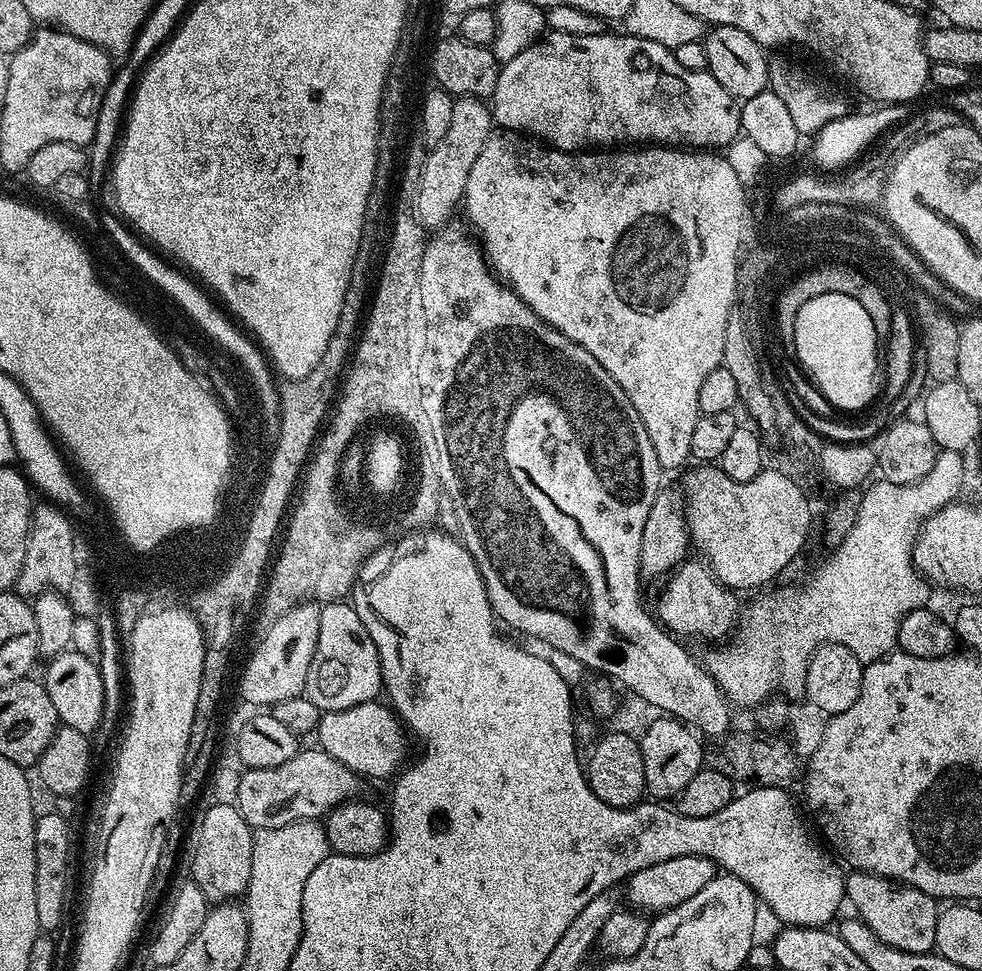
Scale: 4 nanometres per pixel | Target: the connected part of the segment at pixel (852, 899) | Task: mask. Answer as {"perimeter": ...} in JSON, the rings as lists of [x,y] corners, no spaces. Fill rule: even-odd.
{"perimeter":[[[869,872],[847,873],[844,882],[847,903],[856,907],[855,915],[882,940],[903,952],[932,952],[936,946],[938,904],[922,890],[875,876]]]}

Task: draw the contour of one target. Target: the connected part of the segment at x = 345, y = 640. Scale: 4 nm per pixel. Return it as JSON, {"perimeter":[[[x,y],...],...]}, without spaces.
{"perimeter":[[[348,602],[325,603],[318,618],[318,646],[304,683],[303,695],[308,696],[309,705],[321,713],[346,710],[377,699],[383,683],[378,646],[374,646],[374,638],[362,626],[355,608]]]}

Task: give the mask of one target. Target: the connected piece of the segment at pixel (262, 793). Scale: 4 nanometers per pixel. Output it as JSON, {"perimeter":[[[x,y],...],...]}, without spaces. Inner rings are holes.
{"perimeter":[[[313,746],[313,748],[308,748],[305,750],[297,751],[294,758],[290,758],[290,762],[282,762],[282,766],[270,766],[269,768],[249,768],[244,770],[241,774],[241,782],[238,786],[238,794],[236,800],[236,806],[240,809],[240,813],[243,814],[244,820],[249,826],[254,830],[259,830],[261,828],[281,828],[287,824],[293,824],[299,820],[314,820],[319,821],[321,818],[328,815],[332,809],[338,807],[340,804],[347,804],[349,800],[353,799],[357,795],[356,792],[362,784],[361,777],[357,776],[356,773],[351,772],[346,766],[342,766],[342,762],[338,762],[330,754],[326,754],[324,749],[319,746]]]}

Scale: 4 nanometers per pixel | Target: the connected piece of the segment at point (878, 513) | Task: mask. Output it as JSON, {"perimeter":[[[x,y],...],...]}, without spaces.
{"perimeter":[[[937,451],[936,461],[933,462],[930,472],[916,484],[895,485],[893,482],[888,482],[881,478],[877,479],[876,482],[877,484],[869,483],[867,487],[863,489],[862,511],[858,514],[854,526],[847,532],[846,538],[835,545],[835,548],[831,551],[833,553],[817,569],[816,567],[811,569],[802,581],[795,583],[792,586],[777,587],[776,589],[773,589],[775,590],[774,592],[756,599],[749,608],[747,605],[747,608],[741,615],[737,630],[733,635],[733,638],[735,637],[734,640],[730,644],[725,643],[724,645],[721,645],[720,647],[722,648],[712,651],[707,658],[704,658],[706,669],[711,676],[715,678],[716,684],[724,692],[729,703],[732,703],[733,705],[738,704],[740,706],[748,706],[748,708],[755,708],[765,702],[765,700],[776,695],[787,697],[794,694],[801,695],[805,691],[805,676],[807,676],[809,660],[815,650],[818,649],[818,647],[822,647],[824,644],[836,643],[846,646],[846,648],[849,648],[852,654],[854,654],[857,660],[864,666],[880,660],[881,657],[888,655],[889,652],[897,647],[898,626],[901,625],[902,618],[912,610],[925,607],[930,602],[928,600],[930,598],[930,590],[932,590],[931,585],[929,584],[929,581],[925,580],[924,577],[916,571],[916,568],[912,564],[914,533],[917,531],[918,525],[927,520],[932,513],[942,510],[959,497],[956,495],[958,495],[959,492],[962,492],[962,489],[964,488],[962,455],[959,452]]]}

